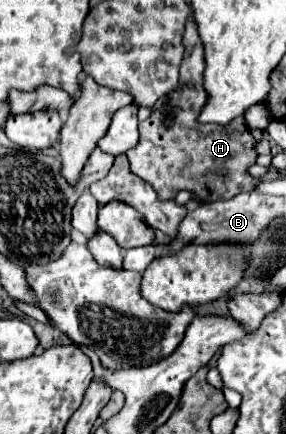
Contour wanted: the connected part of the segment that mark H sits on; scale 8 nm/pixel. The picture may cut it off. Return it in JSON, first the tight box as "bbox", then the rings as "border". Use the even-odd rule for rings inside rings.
{"bbox":[126,17,260,203],"border":[[[190,17],[182,37],[184,59],[180,65],[180,87],[172,95],[164,95],[152,115],[140,123],[140,141],[126,153],[130,171],[150,183],[160,199],[174,199],[180,191],[190,191],[200,203],[230,199],[242,191],[254,191],[260,179],[248,173],[248,167],[256,163],[256,141],[246,129],[246,121],[236,117],[234,123],[222,125],[200,125],[196,117],[206,105],[206,91],[202,87],[204,73],[204,47],[196,25]]]}

